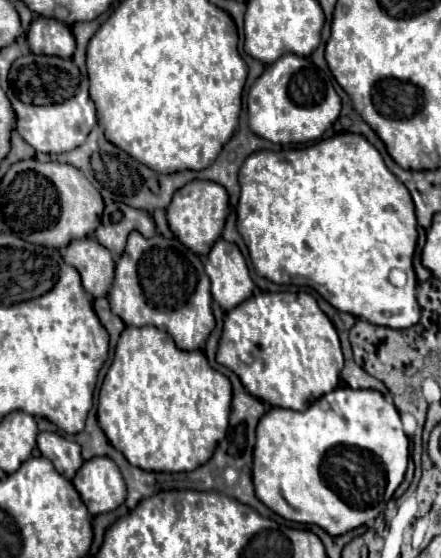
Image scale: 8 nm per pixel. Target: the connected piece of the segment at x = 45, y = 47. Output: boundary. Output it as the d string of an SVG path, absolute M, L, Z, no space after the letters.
M43 16L31 22L31 28L27 32L27 42L35 54L53 54L61 58L71 58L75 50L75 38L69 26L65 26L59 20Z

